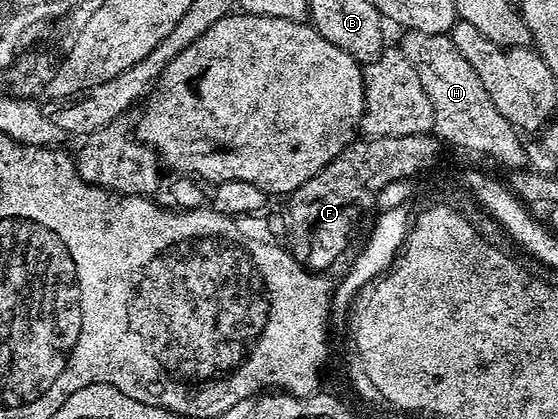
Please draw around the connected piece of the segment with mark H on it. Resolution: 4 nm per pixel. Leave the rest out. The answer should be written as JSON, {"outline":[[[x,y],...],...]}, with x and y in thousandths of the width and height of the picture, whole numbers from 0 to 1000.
{"outline":[[[733,72],[722,84],[720,126],[733,138],[756,191],[756,210],[763,210],[763,229],[771,229],[771,248],[778,258],[778,296],[774,310],[790,341],[805,339],[824,358],[848,358],[853,368],[869,368],[903,396],[932,401],[944,389],[939,360],[941,341],[923,301],[885,258],[885,239],[878,239],[878,220],[864,210],[864,191],[857,191],[857,172],[842,162],[841,148],[828,136],[828,124],[814,115],[814,95],[803,81],[758,81],[747,72]]]}

